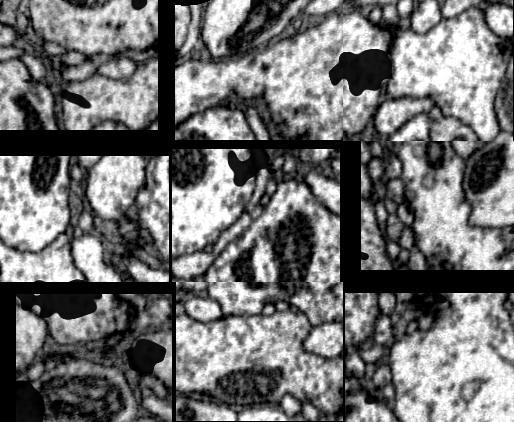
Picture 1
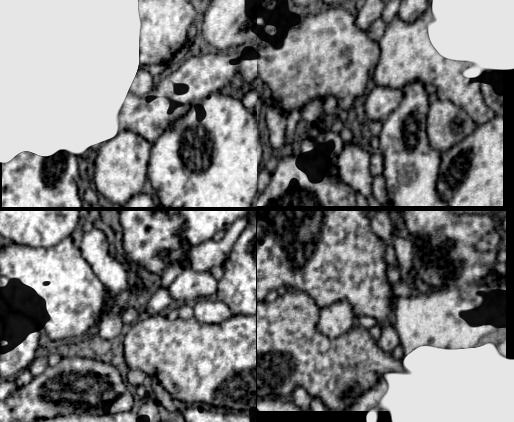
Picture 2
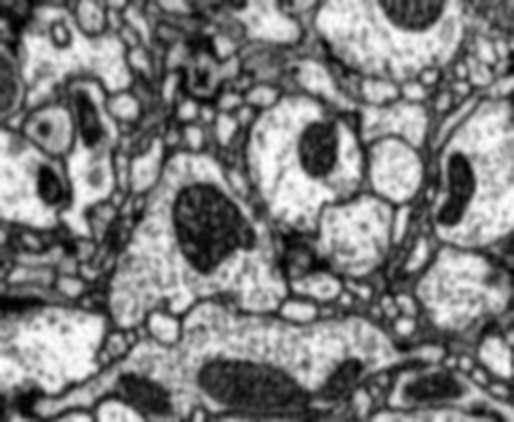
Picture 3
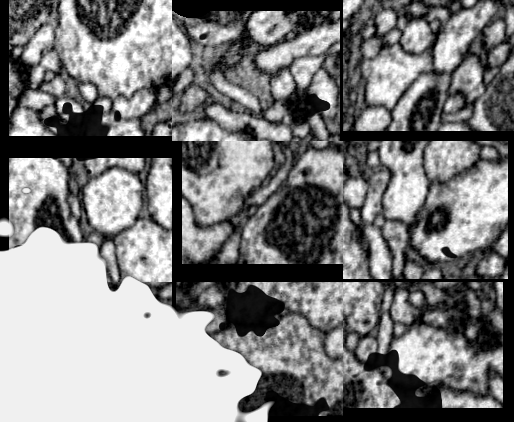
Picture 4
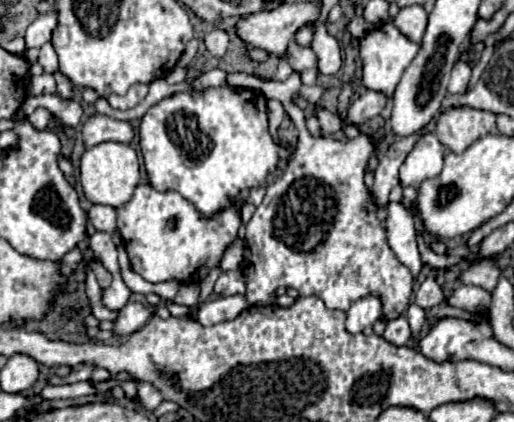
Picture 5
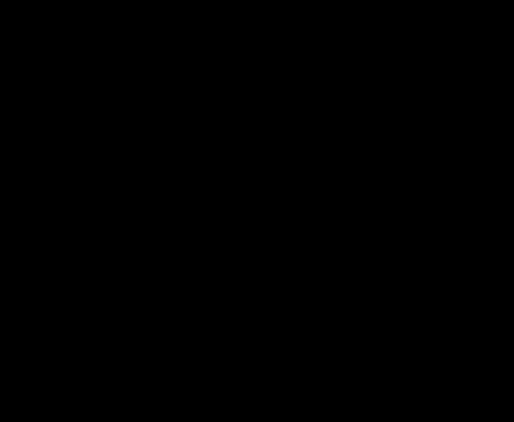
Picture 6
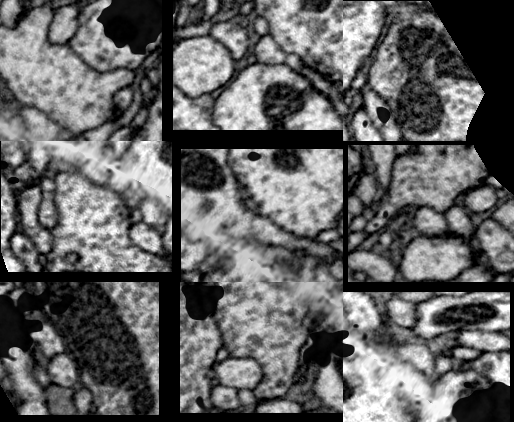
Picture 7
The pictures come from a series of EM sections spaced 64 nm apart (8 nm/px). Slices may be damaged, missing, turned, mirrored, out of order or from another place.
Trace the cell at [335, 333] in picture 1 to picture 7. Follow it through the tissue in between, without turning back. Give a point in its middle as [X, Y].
[241, 373]

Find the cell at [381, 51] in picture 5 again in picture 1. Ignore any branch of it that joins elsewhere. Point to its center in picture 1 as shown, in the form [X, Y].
[459, 64]

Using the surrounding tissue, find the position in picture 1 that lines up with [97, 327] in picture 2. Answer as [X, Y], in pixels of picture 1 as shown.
[101, 333]

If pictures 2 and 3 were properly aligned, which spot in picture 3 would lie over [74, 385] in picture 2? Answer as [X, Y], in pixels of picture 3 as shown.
[437, 386]

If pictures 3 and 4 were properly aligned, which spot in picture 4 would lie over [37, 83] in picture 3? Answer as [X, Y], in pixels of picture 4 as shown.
[467, 101]

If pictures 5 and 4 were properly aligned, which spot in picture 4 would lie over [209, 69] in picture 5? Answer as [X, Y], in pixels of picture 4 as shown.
[206, 97]

